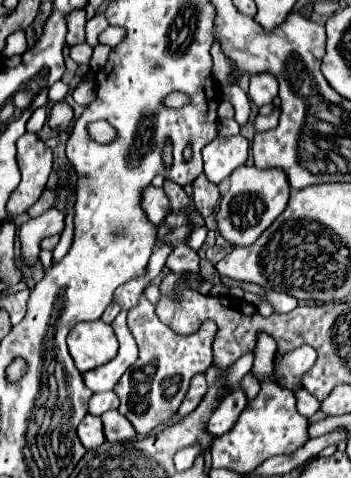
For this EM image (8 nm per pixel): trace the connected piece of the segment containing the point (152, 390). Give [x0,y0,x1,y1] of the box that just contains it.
[115,294,217,434]

